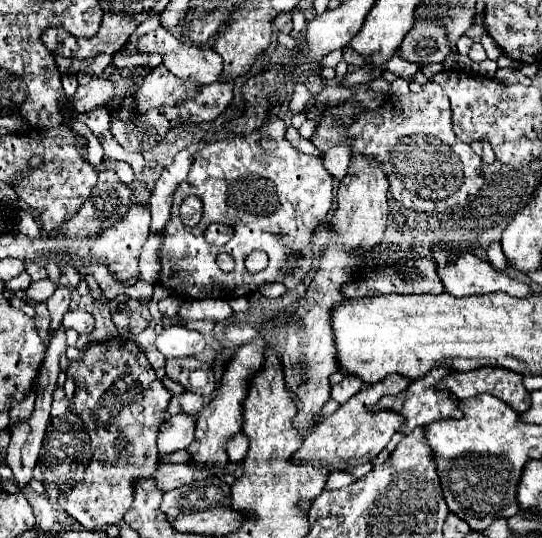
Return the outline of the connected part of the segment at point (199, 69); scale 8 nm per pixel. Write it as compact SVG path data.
M157 28L137 40L139 54L159 54L163 64L175 76L195 82L215 82L223 70L223 60L213 50L201 50L197 46L181 42L167 28Z

